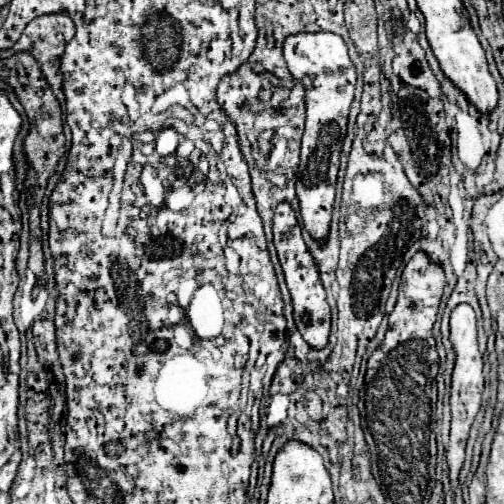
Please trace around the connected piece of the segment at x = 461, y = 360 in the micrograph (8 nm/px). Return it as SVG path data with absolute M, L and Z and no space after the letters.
M459 304L451 310L451 344L457 354L455 370L453 370L453 382L450 387L451 424L449 434L449 476L453 490L457 488L459 470L465 460L465 444L469 438L469 428L475 420L475 414L481 408L481 394L483 394L483 358L477 348L477 318L469 304Z

